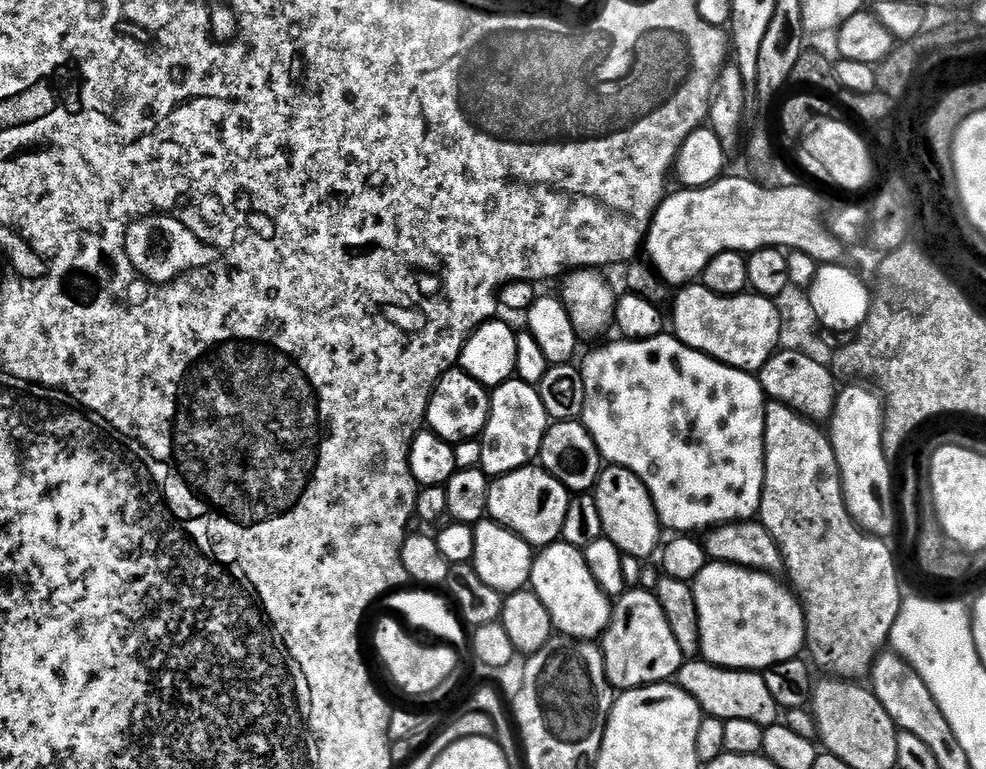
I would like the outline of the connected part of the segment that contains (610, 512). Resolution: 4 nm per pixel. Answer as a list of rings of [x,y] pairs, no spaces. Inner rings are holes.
[[[617,464],[601,467],[594,495],[598,518],[602,518],[603,539],[614,542],[614,546],[628,558],[644,560],[647,556],[657,555],[662,544],[662,525],[646,486],[633,472]]]

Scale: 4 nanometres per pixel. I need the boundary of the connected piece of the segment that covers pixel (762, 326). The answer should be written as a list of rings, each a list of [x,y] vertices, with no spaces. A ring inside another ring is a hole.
[[[702,282],[683,285],[671,301],[672,328],[676,339],[732,368],[755,373],[779,345],[780,316],[772,298],[755,294],[719,296]]]

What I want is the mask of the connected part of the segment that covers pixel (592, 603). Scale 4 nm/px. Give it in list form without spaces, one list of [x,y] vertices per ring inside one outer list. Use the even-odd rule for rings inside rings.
[[[557,542],[535,553],[530,588],[542,598],[542,606],[550,610],[553,629],[561,636],[592,640],[603,633],[612,619],[610,597],[594,582],[583,551],[572,544]]]

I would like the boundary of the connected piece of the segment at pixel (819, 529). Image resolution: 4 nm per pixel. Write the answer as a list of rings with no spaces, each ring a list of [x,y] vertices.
[[[768,402],[764,405],[764,485],[762,486],[762,498],[760,499],[760,511],[758,513],[759,523],[770,530],[774,542],[784,559],[784,572],[788,576],[787,583],[794,593],[799,605],[804,609],[804,638],[806,641],[807,655],[812,655],[816,660],[829,660],[832,664],[844,668],[848,660],[865,660],[871,661],[877,650],[889,643],[892,635],[892,627],[900,613],[902,595],[900,596],[900,576],[896,573],[896,560],[892,557],[892,552],[888,549],[889,541],[879,536],[872,536],[865,532],[863,528],[856,525],[848,513],[848,507],[844,501],[844,491],[840,481],[840,471],[838,462],[834,454],[834,446],[828,438],[828,433],[823,427],[820,428],[815,419],[803,416],[801,412],[795,412],[785,404]]]

